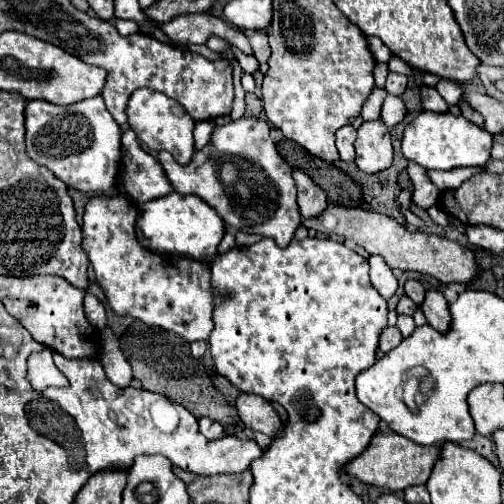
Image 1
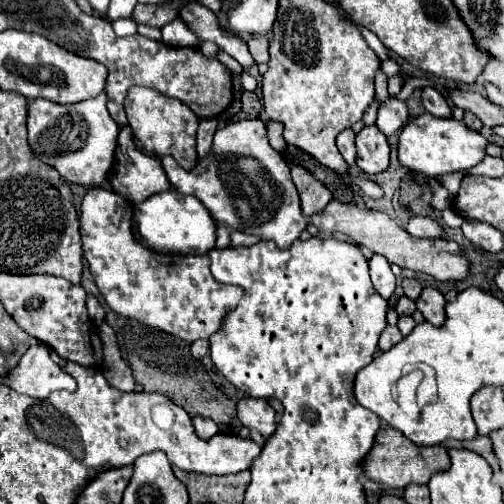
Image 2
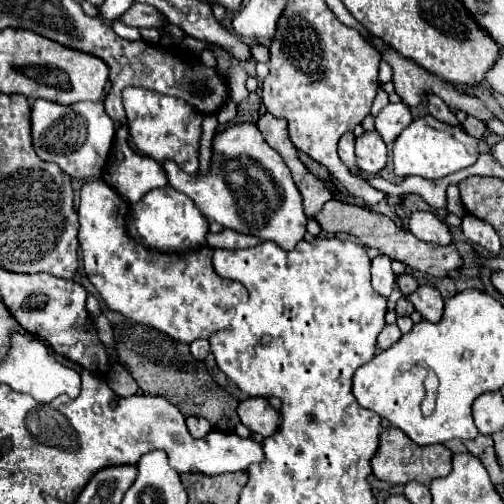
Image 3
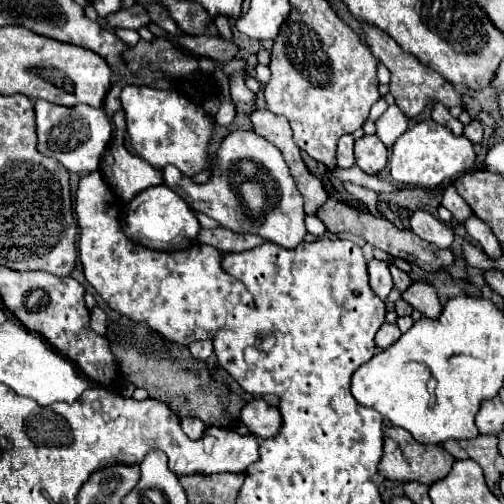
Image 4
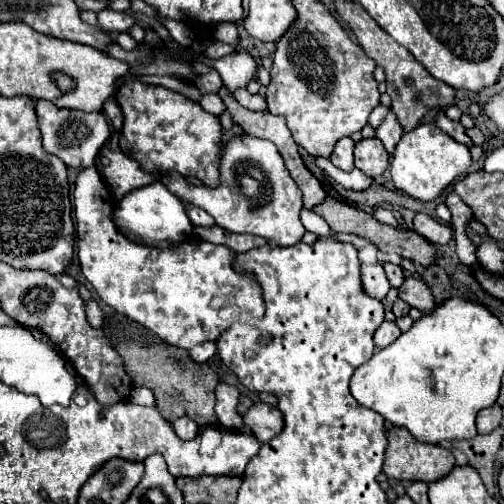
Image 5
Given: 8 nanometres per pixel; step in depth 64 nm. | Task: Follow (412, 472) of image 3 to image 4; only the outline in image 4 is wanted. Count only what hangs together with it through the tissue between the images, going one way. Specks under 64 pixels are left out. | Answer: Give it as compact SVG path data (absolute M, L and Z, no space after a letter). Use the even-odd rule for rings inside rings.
M390 426L384 432L384 454L380 460L380 474L388 480L400 480L400 482L424 482L434 484L434 480L442 480L452 470L454 456L446 452L438 444L420 444L416 442L408 430Z

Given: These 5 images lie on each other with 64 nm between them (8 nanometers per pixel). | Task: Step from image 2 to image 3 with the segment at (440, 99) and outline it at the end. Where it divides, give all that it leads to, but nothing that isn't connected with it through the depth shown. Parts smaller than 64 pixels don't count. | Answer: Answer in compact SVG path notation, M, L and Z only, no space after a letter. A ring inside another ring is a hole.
M428 96L428 112L440 122L446 122L450 126L460 126L458 118L450 112L450 108L438 96Z

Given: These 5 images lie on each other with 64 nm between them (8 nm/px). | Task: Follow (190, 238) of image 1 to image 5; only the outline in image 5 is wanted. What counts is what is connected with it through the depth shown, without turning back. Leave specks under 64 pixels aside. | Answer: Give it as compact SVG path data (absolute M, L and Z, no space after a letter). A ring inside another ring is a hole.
M160 180L128 192L118 202L118 208L114 210L112 220L128 240L146 244L146 246L156 246L156 248L166 248L176 242L182 242L192 232L192 224L184 212L182 200L176 194L172 194Z

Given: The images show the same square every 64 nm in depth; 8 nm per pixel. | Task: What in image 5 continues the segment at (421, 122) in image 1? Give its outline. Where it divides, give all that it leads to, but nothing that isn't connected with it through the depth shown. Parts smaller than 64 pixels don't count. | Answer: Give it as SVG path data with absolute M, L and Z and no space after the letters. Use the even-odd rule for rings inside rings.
M420 124L416 126L412 132L406 132L398 146L396 146L396 152L392 154L392 160L390 160L390 174L392 174L392 182L394 182L394 188L414 200L420 200L420 202L434 202L436 198L440 198L440 194L458 178L462 178L468 168L472 164L472 158L470 158L470 150L464 146L464 144L458 144L456 140L452 140L448 134L444 134L436 124Z

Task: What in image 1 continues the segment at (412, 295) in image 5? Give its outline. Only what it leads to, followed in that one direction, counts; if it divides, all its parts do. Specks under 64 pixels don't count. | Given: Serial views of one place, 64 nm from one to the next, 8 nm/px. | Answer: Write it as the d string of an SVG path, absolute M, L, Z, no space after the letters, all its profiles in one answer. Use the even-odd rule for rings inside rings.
M428 290L426 298L420 306L420 310L424 312L428 324L440 332L446 332L450 326L450 314L448 314L448 302L442 296L442 292L438 290Z

